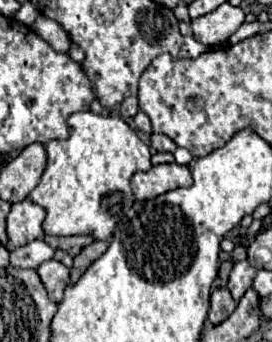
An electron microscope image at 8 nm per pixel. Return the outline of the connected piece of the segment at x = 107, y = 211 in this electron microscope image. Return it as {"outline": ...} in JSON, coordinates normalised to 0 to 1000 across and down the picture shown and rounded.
{"outline":[[[335,325],[268,330],[254,342],[254,389],[246,412],[180,412],[165,424],[173,488],[107,576],[173,617],[173,640],[158,646],[165,687],[349,687],[357,699],[401,699],[430,646],[496,588],[474,547],[482,512],[504,494],[555,494],[548,430],[445,342],[349,336]]]}

